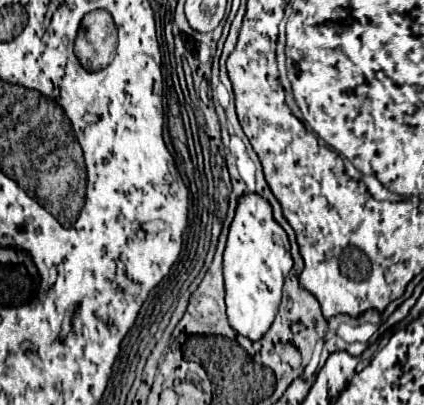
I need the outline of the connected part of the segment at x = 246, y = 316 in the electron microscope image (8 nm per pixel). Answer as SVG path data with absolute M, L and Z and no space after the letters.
M245 192L239 196L223 254L223 274L229 324L241 336L259 340L269 330L275 320L283 282L291 266L293 260L289 252L289 238L279 222L275 222L271 204L257 192Z

